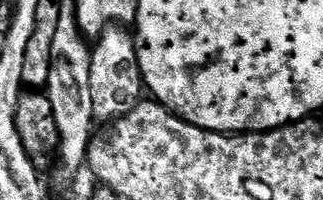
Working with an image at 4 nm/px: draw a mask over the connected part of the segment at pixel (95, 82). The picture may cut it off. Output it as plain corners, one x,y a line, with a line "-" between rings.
115,23
109,25
92,45
90,55
90,70
92,71
92,107
95,118
99,122
113,123
144,97
142,72
134,46
134,34
129,28

